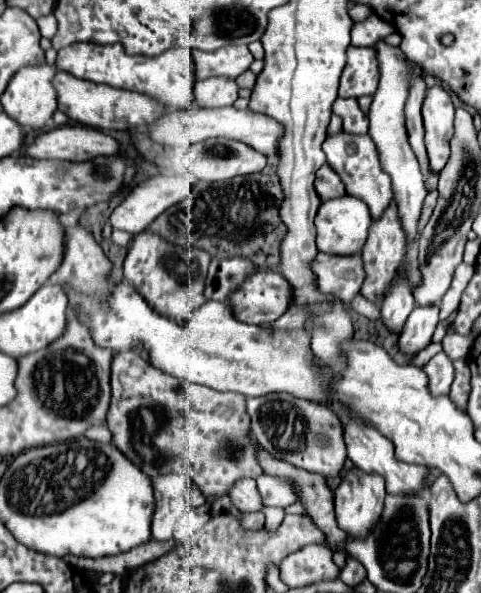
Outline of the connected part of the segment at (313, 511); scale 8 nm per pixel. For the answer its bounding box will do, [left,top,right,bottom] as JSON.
[255,444,347,552]

